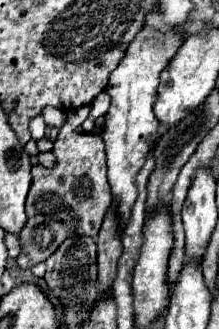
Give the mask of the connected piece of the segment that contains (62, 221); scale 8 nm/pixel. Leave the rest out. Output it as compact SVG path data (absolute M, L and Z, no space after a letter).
M79 108L67 114L67 122L61 126L53 146L53 154L57 158L55 166L43 168L37 164L31 168L33 182L25 204L29 222L19 236L21 254L17 258L17 264L21 270L45 262L67 238L75 236L95 238L99 234L105 212L113 202L111 188L107 182L105 146L101 136L75 132L75 128L83 124L83 120L89 116L89 110L91 108Z

